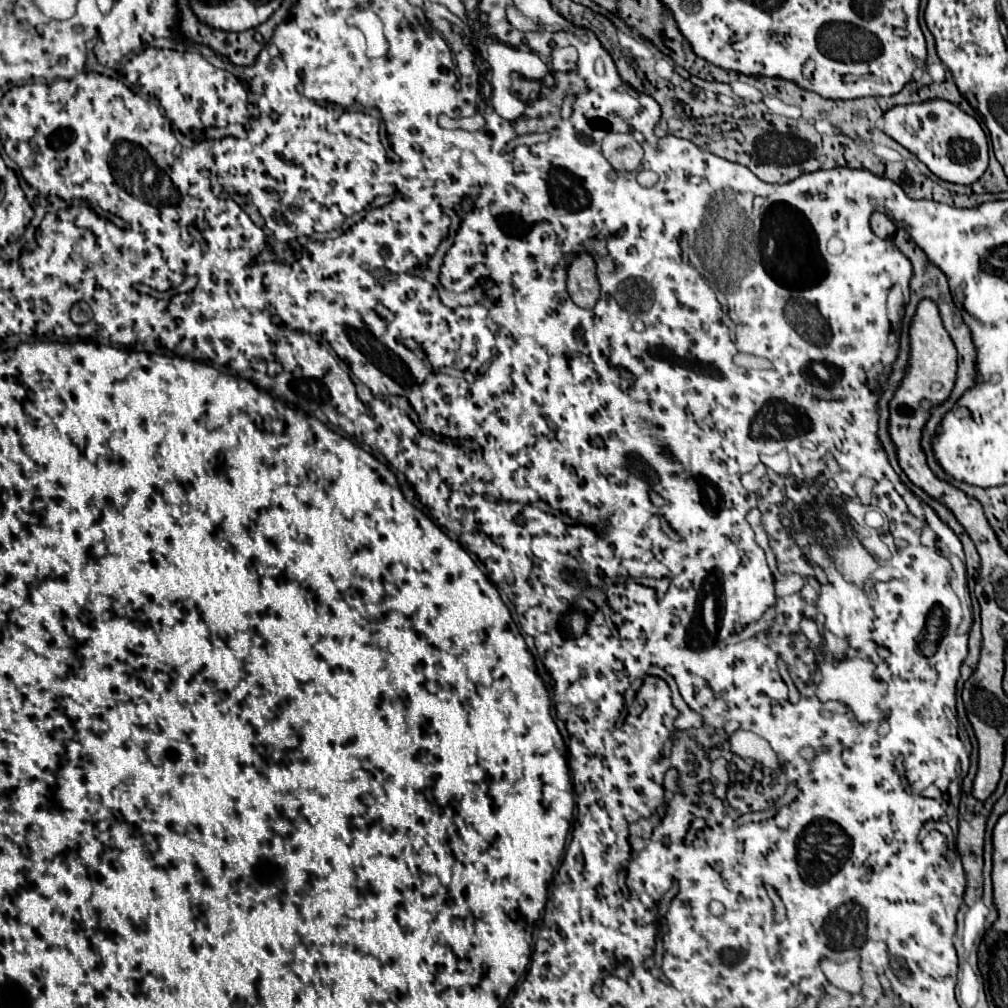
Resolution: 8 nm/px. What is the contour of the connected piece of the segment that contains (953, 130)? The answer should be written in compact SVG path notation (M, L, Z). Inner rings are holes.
M925 100L919 104L893 106L883 114L883 132L915 154L937 178L953 184L973 184L987 170L989 146L979 122L947 100Z

